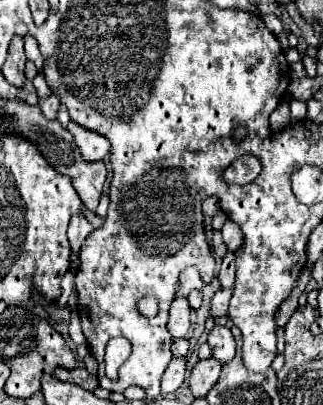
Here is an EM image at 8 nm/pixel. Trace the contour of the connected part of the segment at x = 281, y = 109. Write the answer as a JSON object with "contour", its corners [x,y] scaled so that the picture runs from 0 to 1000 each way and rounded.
{"contour":[[[873,244],[873,254],[854,264],[854,274],[836,284],[836,304],[842,319],[879,319],[898,304],[898,259],[885,244]]]}

